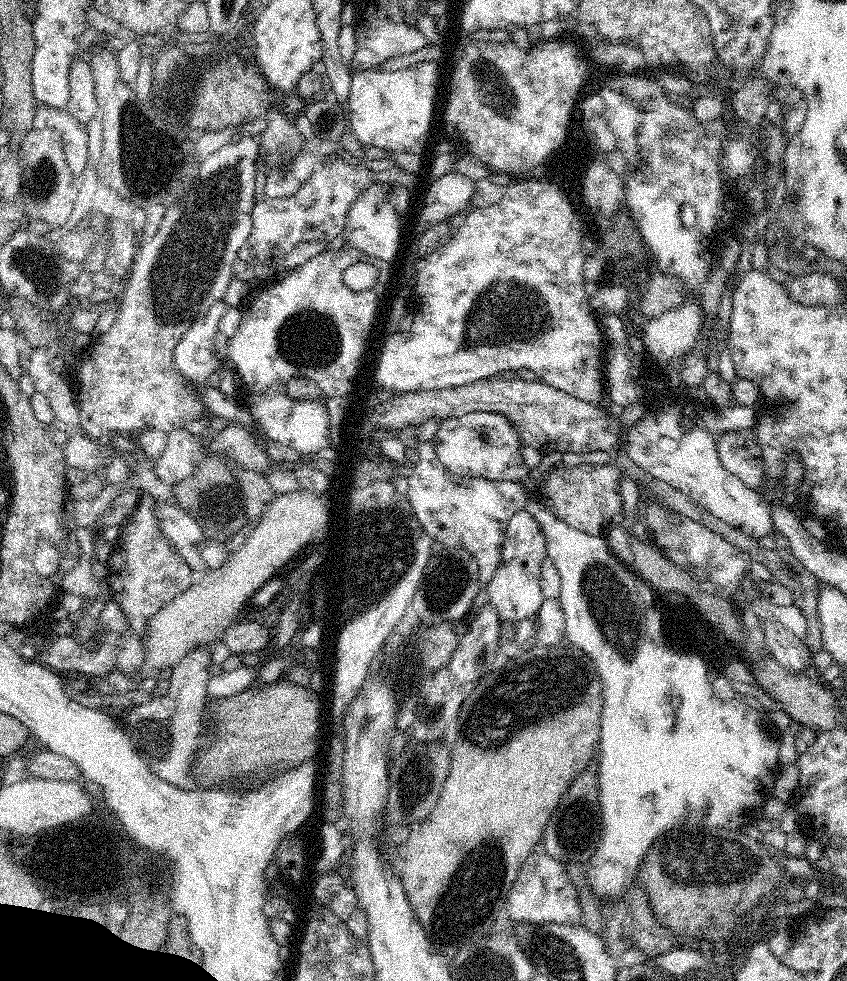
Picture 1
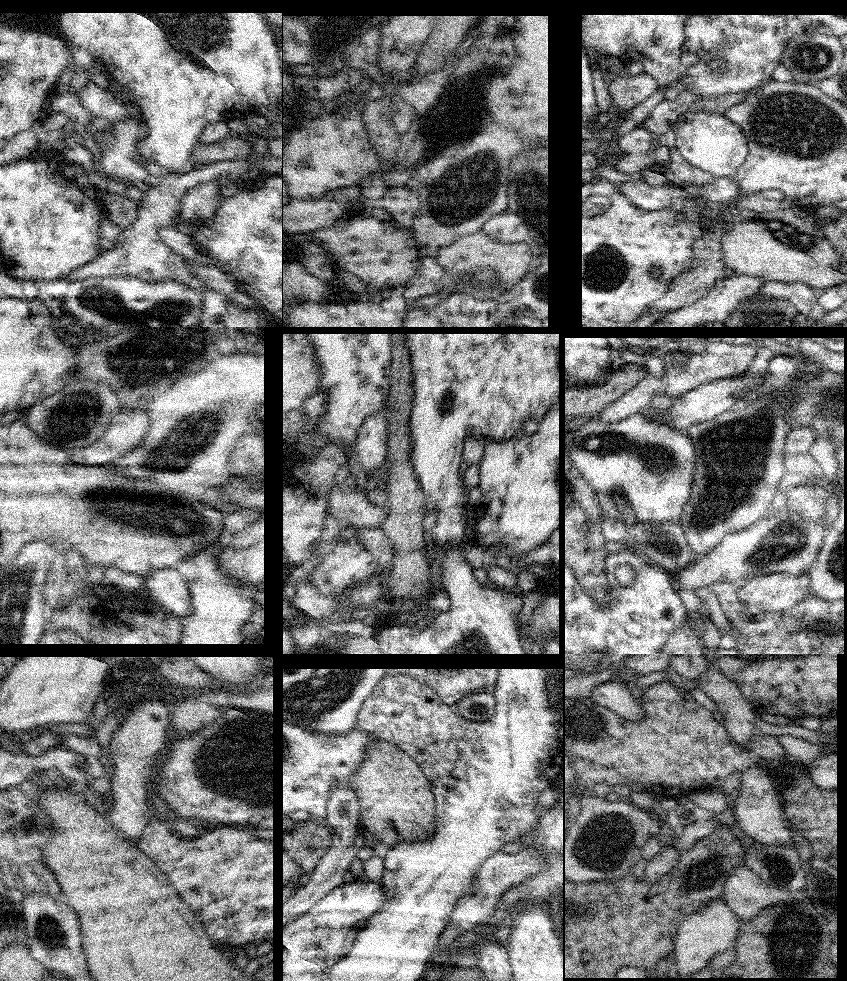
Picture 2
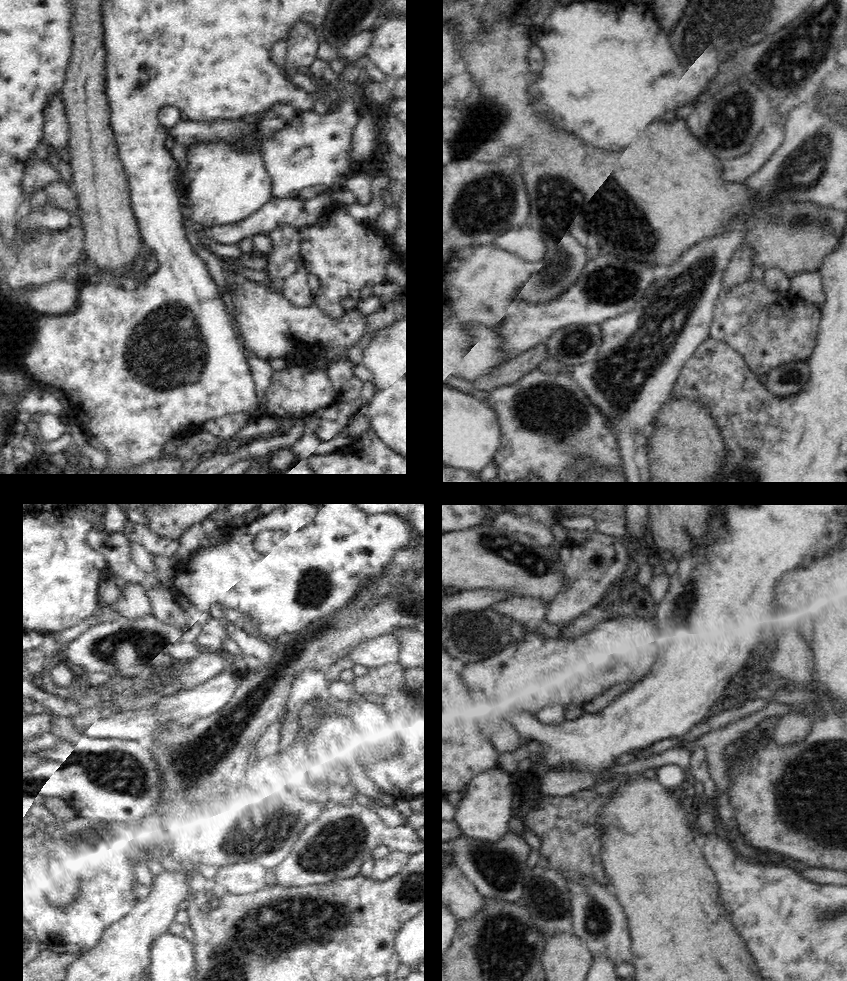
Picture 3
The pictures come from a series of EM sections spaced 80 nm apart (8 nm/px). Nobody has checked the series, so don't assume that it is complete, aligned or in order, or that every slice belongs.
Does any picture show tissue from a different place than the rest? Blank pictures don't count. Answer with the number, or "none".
none

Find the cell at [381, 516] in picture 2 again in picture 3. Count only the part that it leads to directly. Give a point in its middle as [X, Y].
[40, 173]

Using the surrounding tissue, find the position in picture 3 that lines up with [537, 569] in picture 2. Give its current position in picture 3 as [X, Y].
[251, 237]

